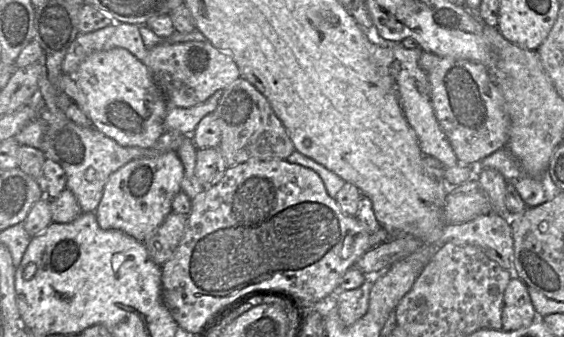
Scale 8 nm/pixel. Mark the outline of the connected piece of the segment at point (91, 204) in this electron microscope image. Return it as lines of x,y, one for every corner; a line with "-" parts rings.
42,107
39,118
47,123
41,151
46,159
57,162
63,168
67,177
66,188
72,191
83,213
95,212
101,201
105,184
113,172
134,159
151,158
154,157
154,153
161,151
121,146
93,125
82,127
76,124
61,109
59,112
50,112

